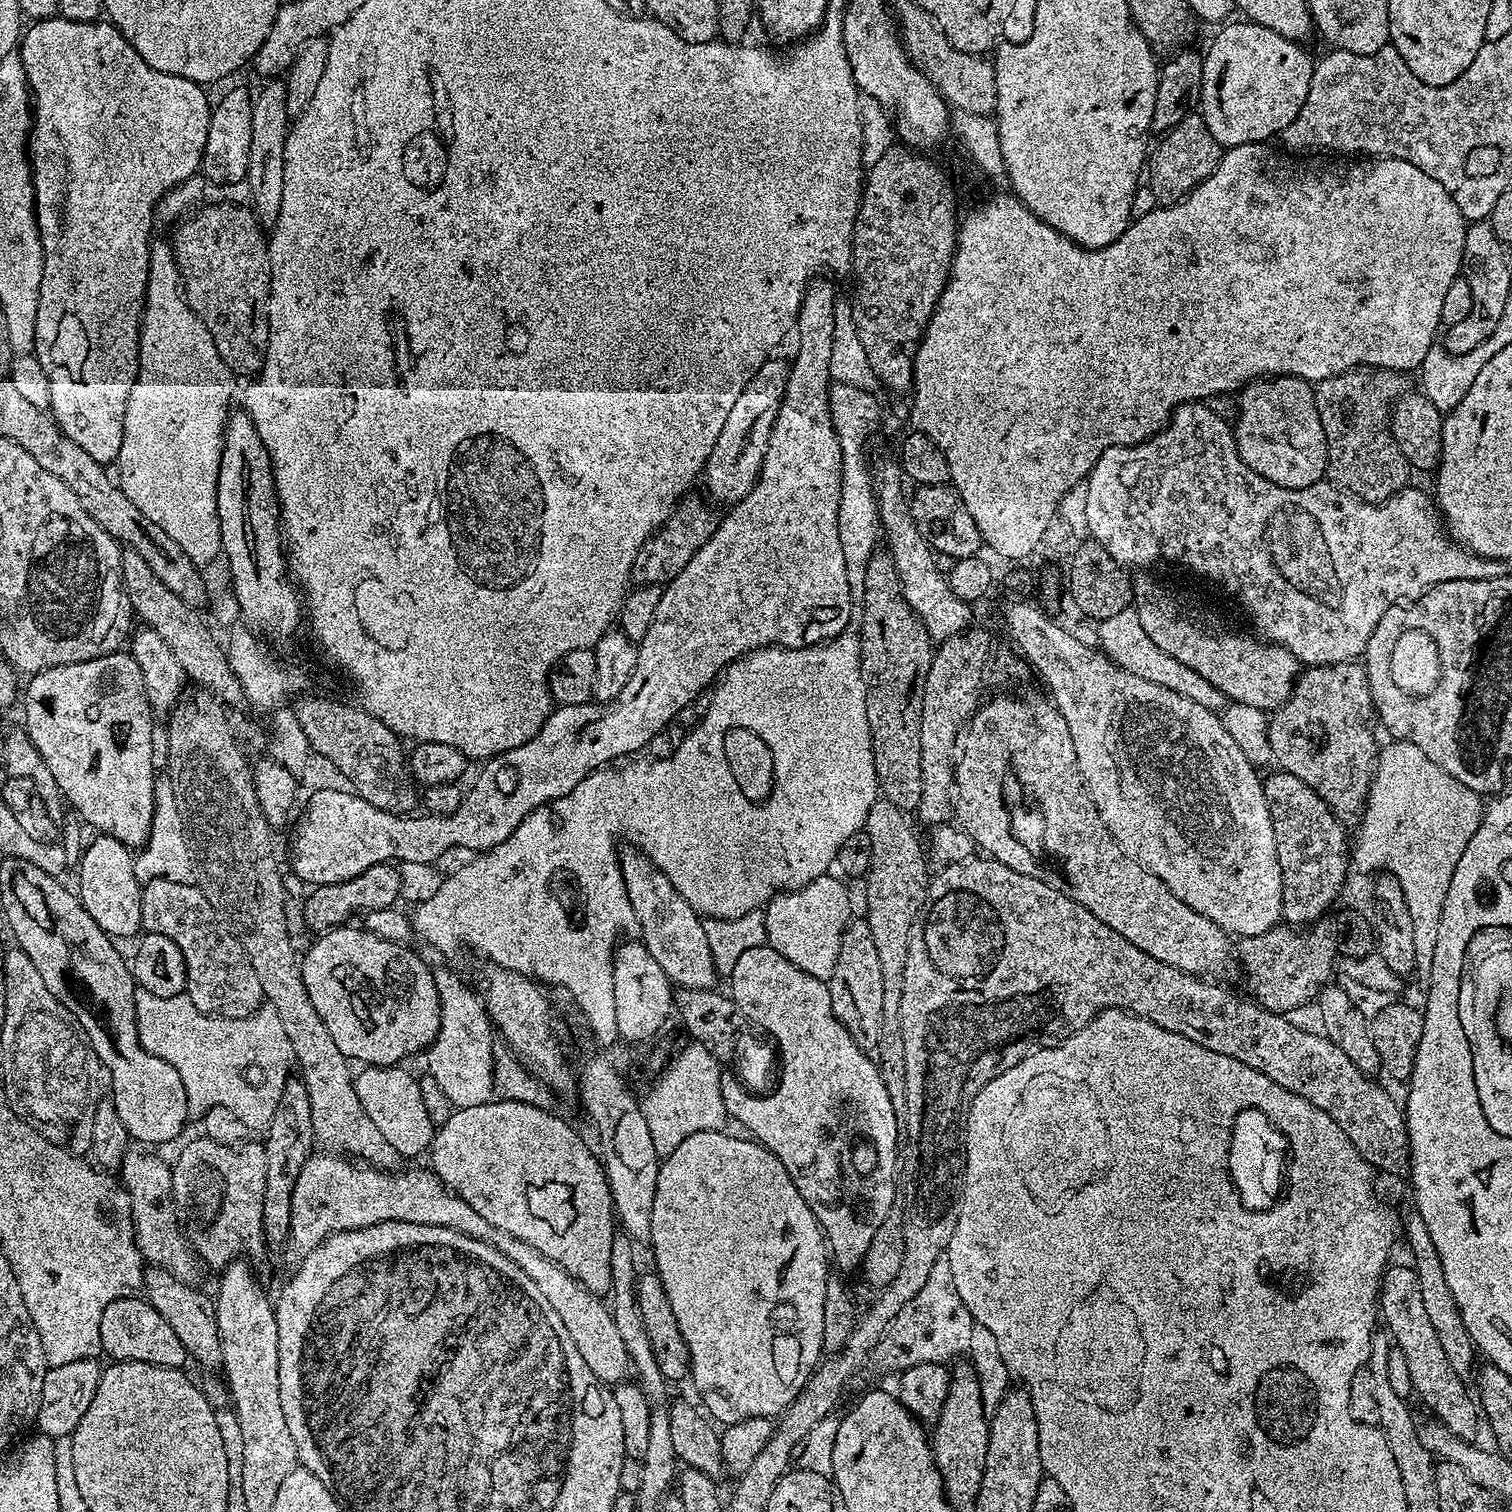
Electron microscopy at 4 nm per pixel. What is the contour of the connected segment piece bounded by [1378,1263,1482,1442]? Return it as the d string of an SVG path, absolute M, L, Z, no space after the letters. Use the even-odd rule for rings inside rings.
M1407 1263L1396 1264L1385 1268L1384 1277L1380 1280L1378 1312L1388 1325L1386 1331L1394 1341L1395 1347L1406 1354L1406 1362L1410 1369L1410 1382L1413 1393L1429 1408L1431 1415L1443 1422L1448 1430L1458 1434L1458 1438L1469 1442L1475 1441L1476 1427L1482 1424L1482 1416L1478 1411L1477 1401L1468 1391L1469 1385L1454 1374L1442 1346L1438 1342L1434 1325L1426 1318L1426 1309L1422 1303L1422 1293L1418 1286L1418 1274L1415 1267Z

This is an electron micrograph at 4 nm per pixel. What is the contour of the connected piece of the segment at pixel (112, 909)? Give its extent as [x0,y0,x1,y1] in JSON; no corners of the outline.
[78,834,142,938]

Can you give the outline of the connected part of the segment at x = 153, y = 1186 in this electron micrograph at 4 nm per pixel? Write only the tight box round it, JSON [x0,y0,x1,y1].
[118,1150,198,1278]

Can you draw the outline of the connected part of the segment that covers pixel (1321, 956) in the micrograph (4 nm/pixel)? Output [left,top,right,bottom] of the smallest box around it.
[1234,918,1338,1014]

